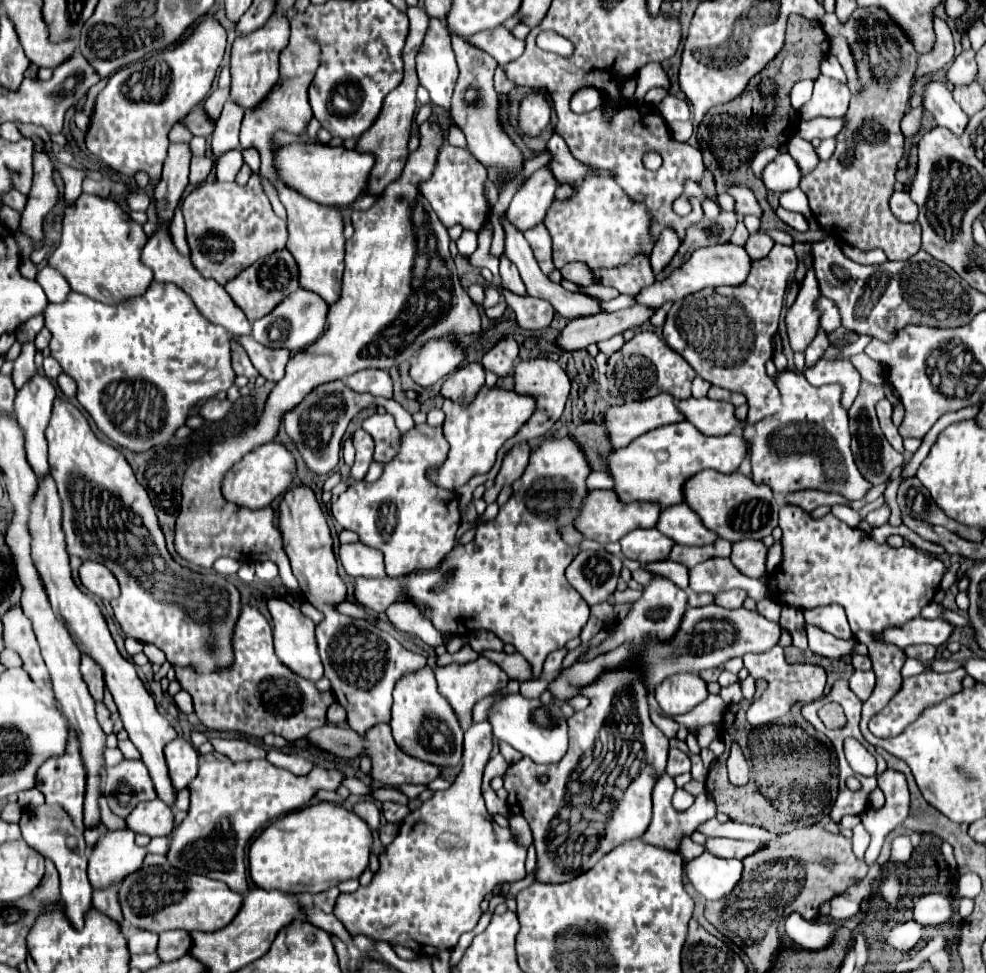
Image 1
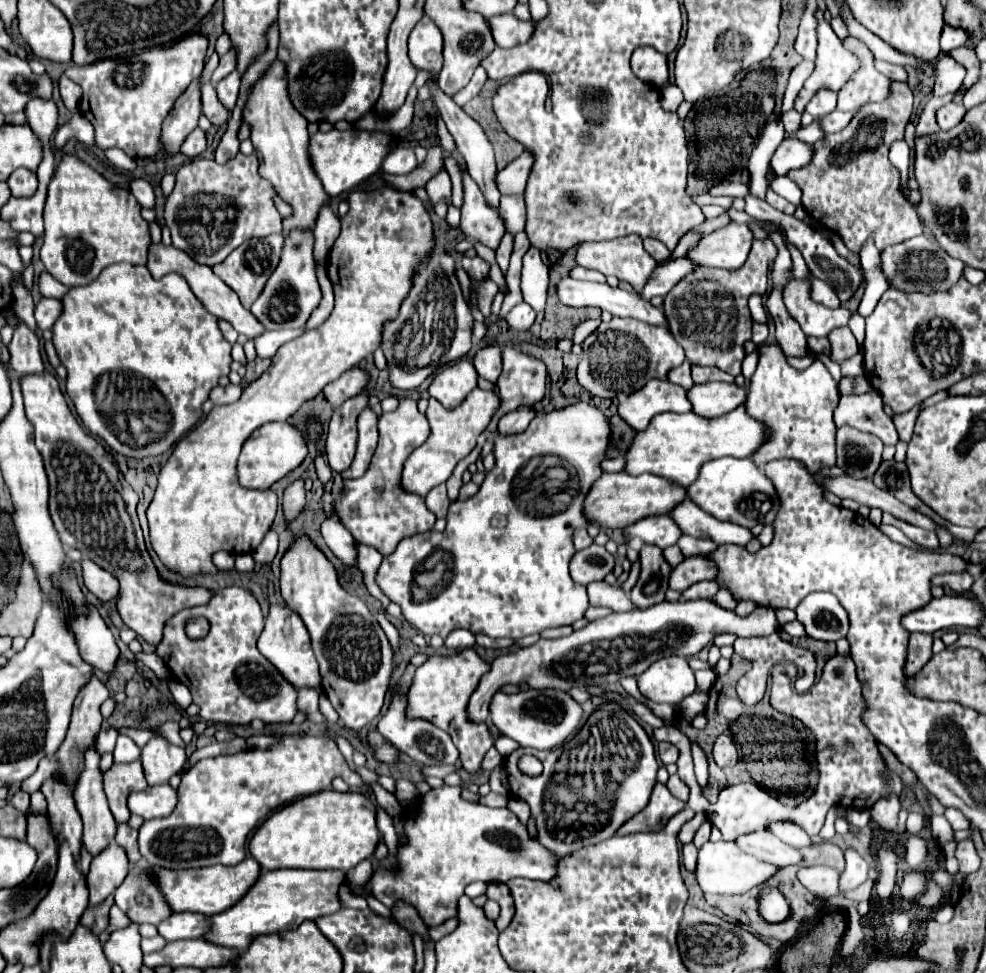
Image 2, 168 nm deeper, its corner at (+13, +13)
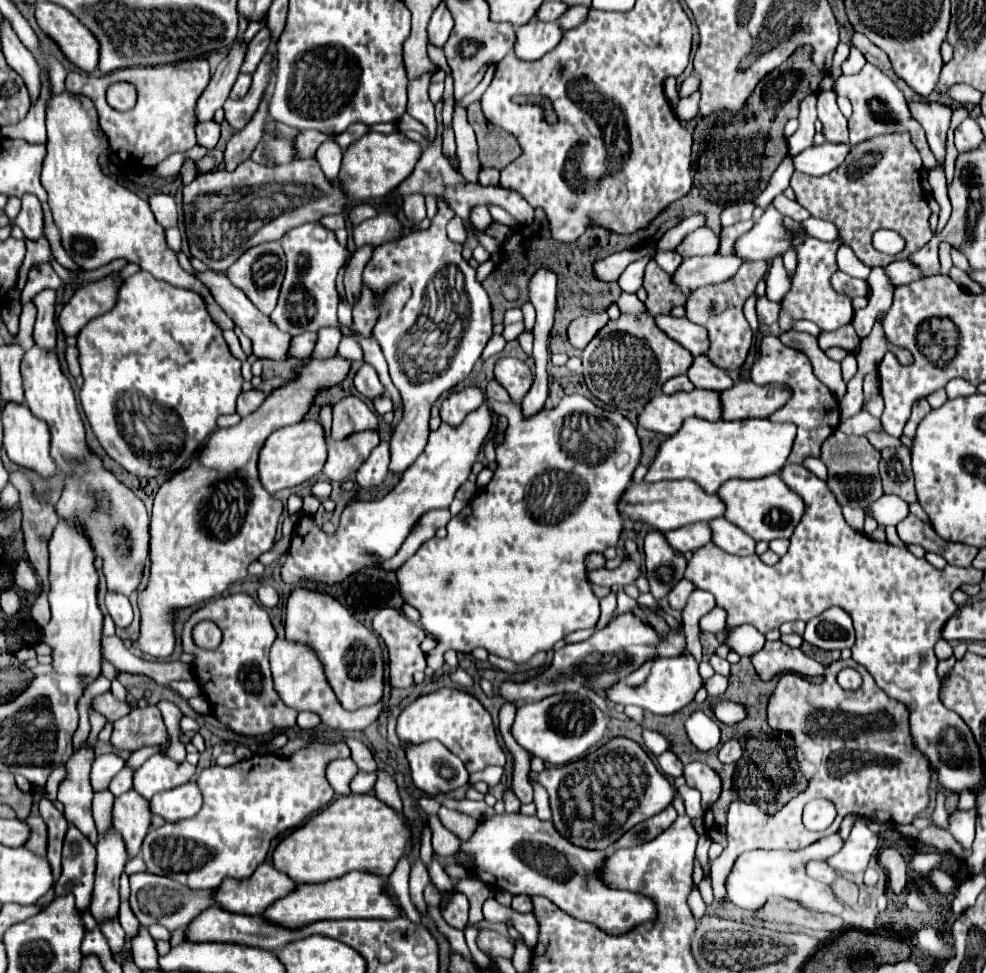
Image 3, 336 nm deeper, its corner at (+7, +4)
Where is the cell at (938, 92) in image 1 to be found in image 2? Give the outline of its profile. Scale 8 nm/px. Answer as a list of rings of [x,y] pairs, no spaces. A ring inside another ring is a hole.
[[[953,102],[953,106],[949,106],[949,108],[939,108],[937,110],[937,124],[939,124],[939,128],[941,130],[949,130],[949,128],[953,128],[955,124],[959,124],[961,120],[963,120],[963,116],[965,116],[965,106],[963,104],[955,104]]]

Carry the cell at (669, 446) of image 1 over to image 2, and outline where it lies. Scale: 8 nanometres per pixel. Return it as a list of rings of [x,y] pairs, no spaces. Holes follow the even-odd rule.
[[[739,406],[733,412],[719,418],[701,418],[693,412],[687,414],[661,414],[649,422],[649,428],[637,432],[633,436],[631,446],[625,452],[625,472],[631,476],[639,474],[655,474],[667,478],[671,484],[681,484],[687,488],[699,472],[699,466],[709,460],[717,460],[723,456],[747,458],[751,456],[765,440],[765,426],[751,416],[747,416],[745,408]]]

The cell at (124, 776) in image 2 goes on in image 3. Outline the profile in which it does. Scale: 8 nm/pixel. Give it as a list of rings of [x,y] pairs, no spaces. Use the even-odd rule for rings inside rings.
[[[135,789],[115,799],[113,827],[123,837],[129,857],[139,855],[141,843],[151,827],[151,817],[153,813],[149,809],[149,801],[135,793]]]

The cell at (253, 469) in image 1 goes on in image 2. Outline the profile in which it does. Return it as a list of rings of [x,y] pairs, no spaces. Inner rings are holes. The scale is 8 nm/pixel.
[[[271,422],[263,424],[245,440],[239,462],[237,462],[237,478],[243,488],[249,490],[267,490],[271,488],[277,480],[287,476],[291,470],[295,470],[303,458],[307,456],[307,442],[301,430],[287,422]]]

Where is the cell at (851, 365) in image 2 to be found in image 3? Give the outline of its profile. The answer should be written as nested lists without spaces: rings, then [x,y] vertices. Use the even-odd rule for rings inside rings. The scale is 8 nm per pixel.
[[[847,355],[847,357],[841,361],[841,365],[843,365],[843,379],[849,381],[849,379],[857,373],[857,361],[855,361],[855,357],[853,357],[853,355]]]

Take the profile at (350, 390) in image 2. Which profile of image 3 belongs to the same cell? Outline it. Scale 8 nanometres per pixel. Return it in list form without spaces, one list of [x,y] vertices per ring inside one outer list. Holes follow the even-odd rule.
[[[345,397],[333,405],[333,427],[331,439],[341,441],[361,431],[377,431],[379,421],[377,415],[359,399],[359,397]]]

